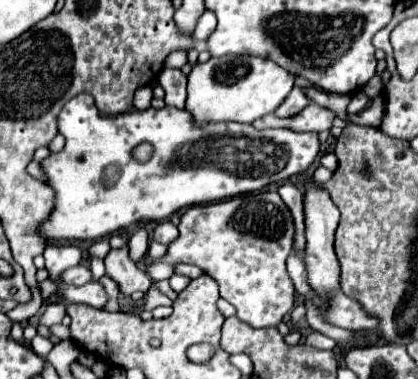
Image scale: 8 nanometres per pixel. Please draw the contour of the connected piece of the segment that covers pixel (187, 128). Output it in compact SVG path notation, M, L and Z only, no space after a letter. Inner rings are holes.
M86 93L70 99L58 116L58 131L66 139L60 153L50 153L40 167L46 183L54 189L54 209L46 221L38 225L38 233L46 241L96 241L140 221L164 221L182 207L214 203L236 195L258 191L290 175L304 173L318 157L320 143L316 133L294 133L290 129L258 131L246 123L206 123L196 125L186 109L132 109L120 115L100 115L94 99ZM140 143L154 147L152 159L140 163L132 151Z

